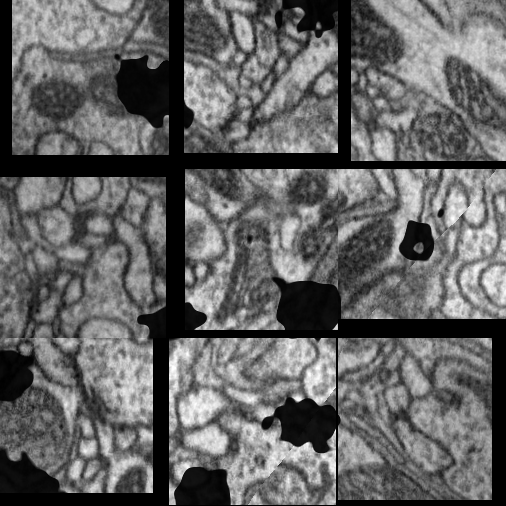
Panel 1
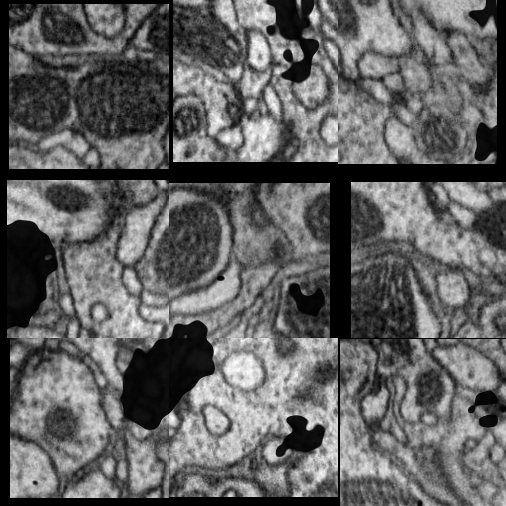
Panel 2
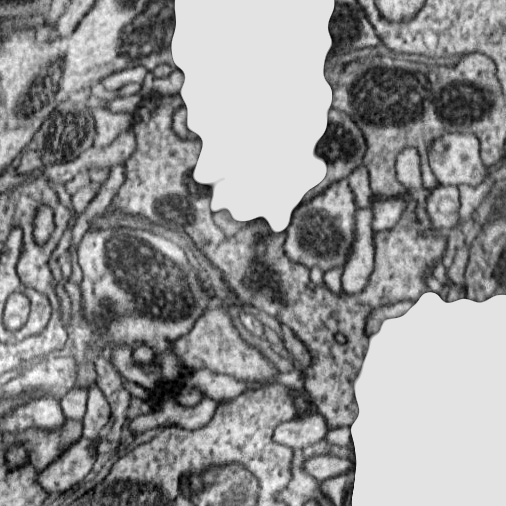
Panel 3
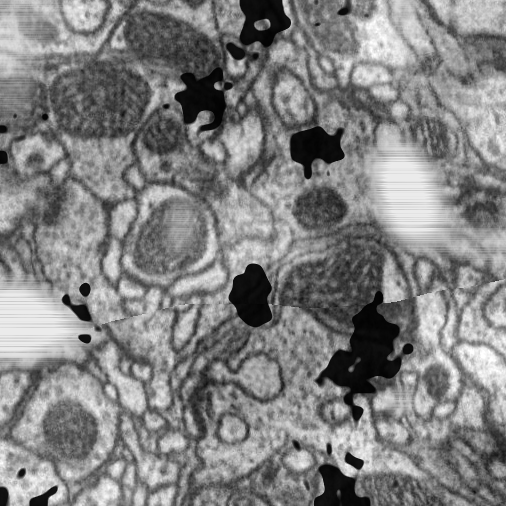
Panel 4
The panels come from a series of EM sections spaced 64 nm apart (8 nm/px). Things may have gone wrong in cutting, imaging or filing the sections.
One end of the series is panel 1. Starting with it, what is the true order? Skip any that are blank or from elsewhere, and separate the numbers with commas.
1, 3, 4, 2

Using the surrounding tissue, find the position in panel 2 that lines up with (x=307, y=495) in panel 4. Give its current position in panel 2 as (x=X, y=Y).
(x=291, y=489)

